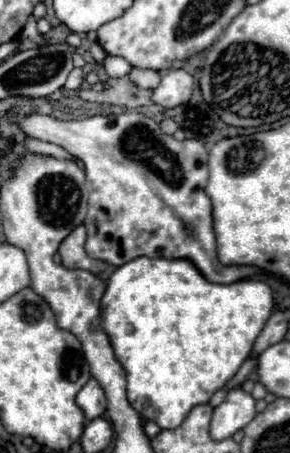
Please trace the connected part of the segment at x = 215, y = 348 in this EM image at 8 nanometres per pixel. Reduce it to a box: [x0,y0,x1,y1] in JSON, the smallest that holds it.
[101,256,273,428]

